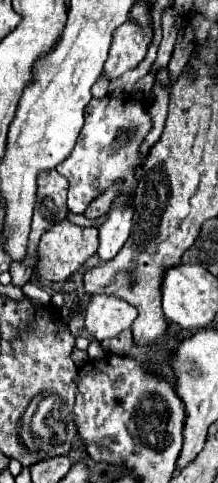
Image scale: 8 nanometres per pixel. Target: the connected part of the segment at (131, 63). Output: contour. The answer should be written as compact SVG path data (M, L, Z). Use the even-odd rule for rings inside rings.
M127 20L119 30L115 30L109 58L105 62L105 76L109 80L125 74L135 68L147 54L147 48L153 42L153 26L139 26L133 20Z

